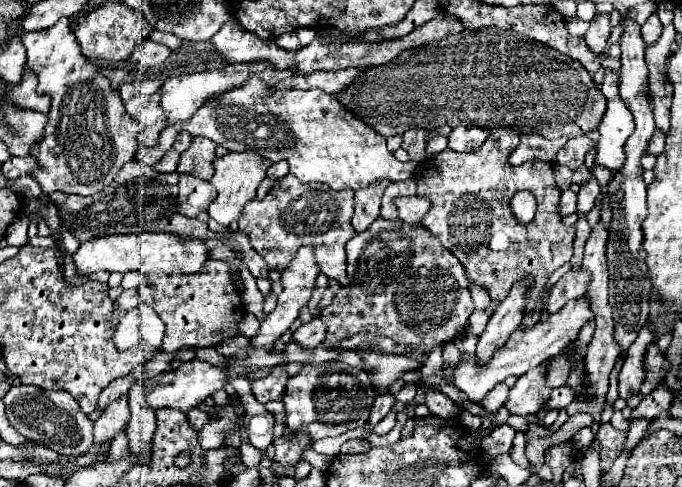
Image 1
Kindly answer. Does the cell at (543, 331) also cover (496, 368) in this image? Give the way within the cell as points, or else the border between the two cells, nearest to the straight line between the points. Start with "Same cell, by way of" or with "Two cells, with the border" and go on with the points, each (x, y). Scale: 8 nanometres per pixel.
Same cell, by way of (519, 354), (496, 366)

